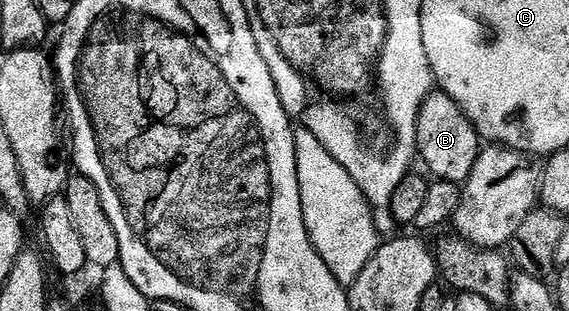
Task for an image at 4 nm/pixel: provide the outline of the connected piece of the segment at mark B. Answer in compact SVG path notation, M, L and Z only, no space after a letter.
M433 92L421 104L419 113L419 127L415 137L418 157L423 157L423 162L435 173L434 177L441 182L466 183L467 177L473 172L473 164L477 164L477 156L481 149L481 139L475 126L467 117L465 112L455 101L442 92Z

